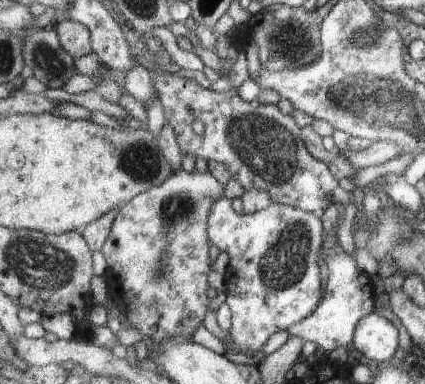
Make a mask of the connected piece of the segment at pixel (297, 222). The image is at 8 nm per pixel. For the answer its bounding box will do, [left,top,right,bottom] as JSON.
[209,198,326,352]

